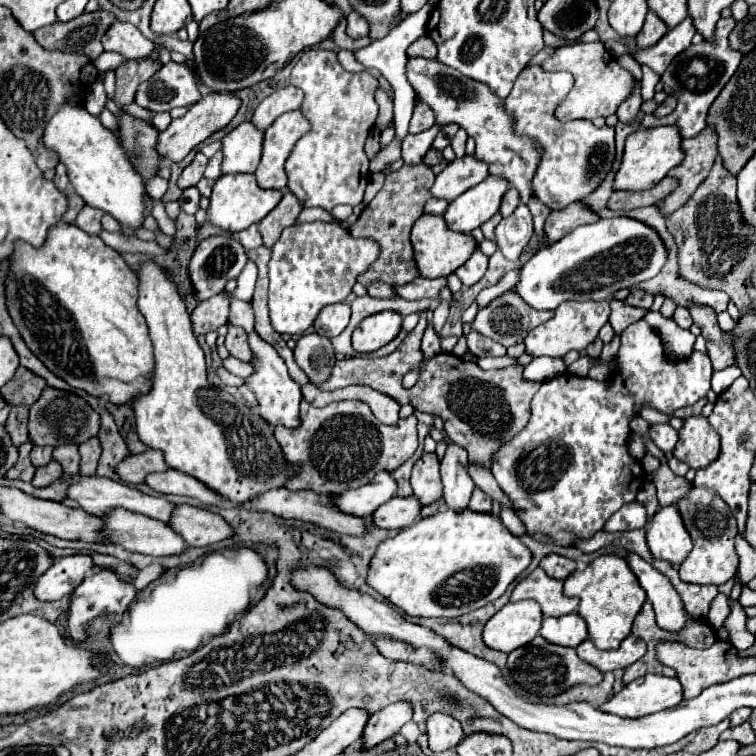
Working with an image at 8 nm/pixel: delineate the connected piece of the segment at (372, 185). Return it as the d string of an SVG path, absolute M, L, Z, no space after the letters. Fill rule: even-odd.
M384 171L371 175L370 181L366 187L363 203L367 206L375 195L381 190L385 180Z

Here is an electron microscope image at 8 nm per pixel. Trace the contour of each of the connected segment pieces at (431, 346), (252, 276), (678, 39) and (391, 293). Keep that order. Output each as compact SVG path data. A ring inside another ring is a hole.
M429 323L429 325L427 325L427 329L425 329L425 335L423 335L423 343L421 343L421 349L423 349L425 357L437 355L437 353L441 351L441 349L439 349L439 341L441 341L439 333L435 331L433 323Z
M248 260L243 271L237 277L237 287L233 295L240 300L251 301L255 284L257 281L258 269L254 262Z
M687 17L675 29L669 29L665 37L657 45L653 45L653 49L637 51L635 61L639 61L641 65L649 65L655 73L661 75L669 65L669 61L691 45L693 35L695 35L695 25L693 25L693 19Z
M381 283L369 285L369 287L367 287L367 293L369 293L371 297L377 297L377 299L383 299L383 297L399 297L397 291L395 291L391 285L381 285Z

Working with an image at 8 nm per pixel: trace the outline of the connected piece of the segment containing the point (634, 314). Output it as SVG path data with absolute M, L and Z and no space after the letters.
M615 297L609 299L611 303L611 317L609 317L609 323L613 325L615 333L621 333L625 327L629 327L633 321L639 321L643 319L643 315L647 313L645 309L641 307L631 307L627 305L625 301L619 301Z

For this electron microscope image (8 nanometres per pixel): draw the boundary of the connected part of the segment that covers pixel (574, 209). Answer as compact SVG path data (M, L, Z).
M577 201L577 203L571 203L569 207L565 209L559 209L559 211L553 211L547 221L545 221L545 235L547 235L547 241L553 243L553 241L559 241L561 237L565 237L569 231L573 231L575 227L579 225L585 225L585 223L595 223L599 217L597 211L593 211L589 205L585 205L583 201Z

